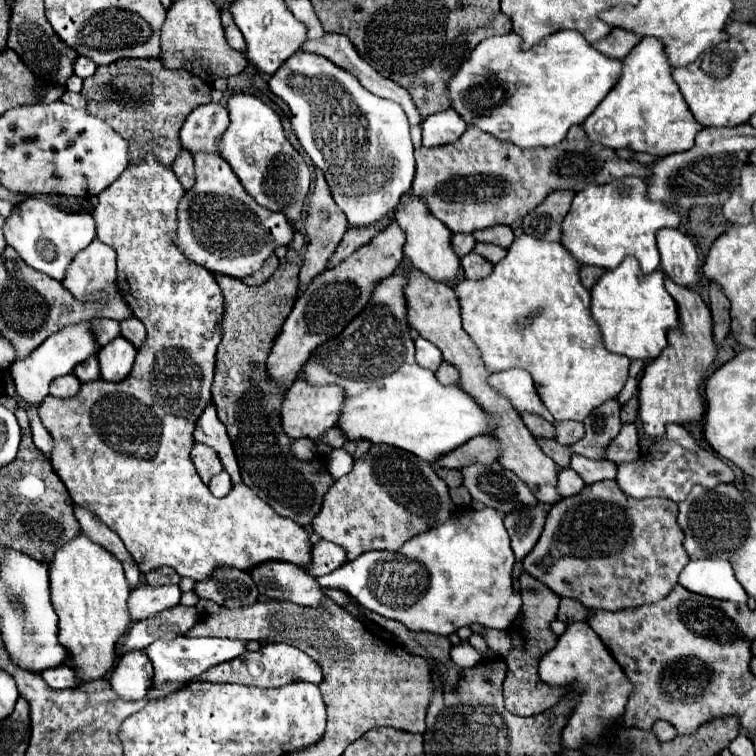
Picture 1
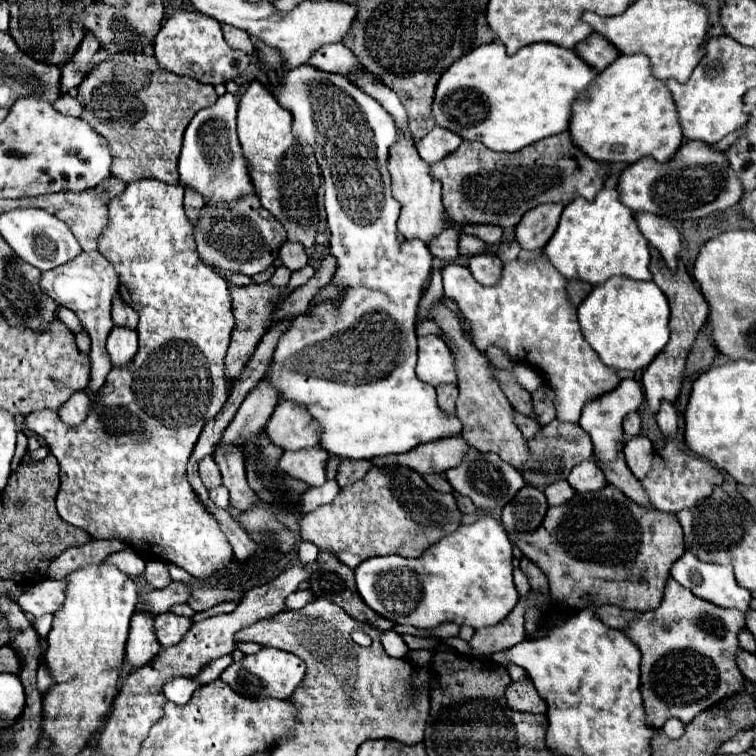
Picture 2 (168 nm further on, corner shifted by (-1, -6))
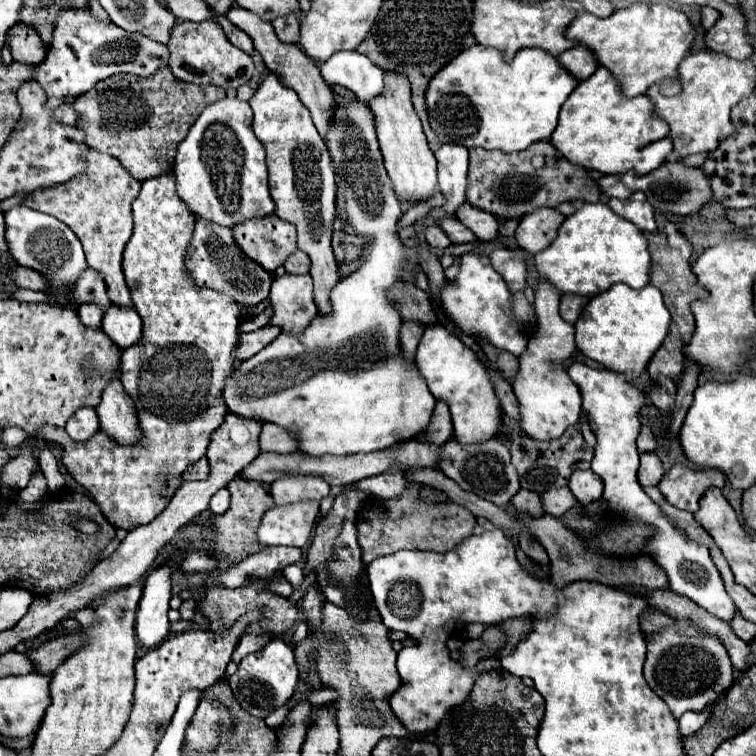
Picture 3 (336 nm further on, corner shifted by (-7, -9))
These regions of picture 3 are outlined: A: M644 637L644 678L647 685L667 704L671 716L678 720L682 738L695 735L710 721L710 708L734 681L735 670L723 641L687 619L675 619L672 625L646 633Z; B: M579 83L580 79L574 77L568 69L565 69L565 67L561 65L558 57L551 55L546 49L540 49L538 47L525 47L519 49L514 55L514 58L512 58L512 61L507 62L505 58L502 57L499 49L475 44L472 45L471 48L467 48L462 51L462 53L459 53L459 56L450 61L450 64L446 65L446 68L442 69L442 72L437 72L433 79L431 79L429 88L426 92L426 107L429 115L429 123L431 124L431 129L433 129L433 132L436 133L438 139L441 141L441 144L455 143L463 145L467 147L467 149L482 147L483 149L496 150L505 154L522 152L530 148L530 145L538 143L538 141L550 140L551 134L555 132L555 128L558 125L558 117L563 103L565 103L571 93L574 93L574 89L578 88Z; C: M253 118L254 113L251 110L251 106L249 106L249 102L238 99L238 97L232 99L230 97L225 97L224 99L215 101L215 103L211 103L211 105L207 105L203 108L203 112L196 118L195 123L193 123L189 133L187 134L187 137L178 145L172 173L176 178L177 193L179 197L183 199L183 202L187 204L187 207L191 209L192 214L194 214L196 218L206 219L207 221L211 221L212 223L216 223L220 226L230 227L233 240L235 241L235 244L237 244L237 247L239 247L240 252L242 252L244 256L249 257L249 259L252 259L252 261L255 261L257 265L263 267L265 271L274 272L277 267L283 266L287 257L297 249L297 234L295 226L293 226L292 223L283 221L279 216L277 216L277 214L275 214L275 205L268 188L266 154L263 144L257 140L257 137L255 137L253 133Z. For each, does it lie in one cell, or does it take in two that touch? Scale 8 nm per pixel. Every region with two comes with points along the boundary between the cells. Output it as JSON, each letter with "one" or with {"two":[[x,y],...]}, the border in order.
{"A":{"two":[[709,710],[700,710],[698,712],[686,711],[678,720]]},"B":"one","C":{"two":[[274,212],[247,218],[229,226]]}}

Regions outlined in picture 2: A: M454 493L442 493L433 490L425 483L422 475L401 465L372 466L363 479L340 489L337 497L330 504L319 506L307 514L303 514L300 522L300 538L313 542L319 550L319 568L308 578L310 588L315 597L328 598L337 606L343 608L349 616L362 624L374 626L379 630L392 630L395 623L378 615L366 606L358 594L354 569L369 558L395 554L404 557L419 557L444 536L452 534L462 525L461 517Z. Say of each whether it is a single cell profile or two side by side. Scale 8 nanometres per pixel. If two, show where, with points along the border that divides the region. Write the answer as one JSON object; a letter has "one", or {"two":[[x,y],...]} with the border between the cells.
{"A":{"two":[[320,549],[327,548],[343,564],[353,569]]}}

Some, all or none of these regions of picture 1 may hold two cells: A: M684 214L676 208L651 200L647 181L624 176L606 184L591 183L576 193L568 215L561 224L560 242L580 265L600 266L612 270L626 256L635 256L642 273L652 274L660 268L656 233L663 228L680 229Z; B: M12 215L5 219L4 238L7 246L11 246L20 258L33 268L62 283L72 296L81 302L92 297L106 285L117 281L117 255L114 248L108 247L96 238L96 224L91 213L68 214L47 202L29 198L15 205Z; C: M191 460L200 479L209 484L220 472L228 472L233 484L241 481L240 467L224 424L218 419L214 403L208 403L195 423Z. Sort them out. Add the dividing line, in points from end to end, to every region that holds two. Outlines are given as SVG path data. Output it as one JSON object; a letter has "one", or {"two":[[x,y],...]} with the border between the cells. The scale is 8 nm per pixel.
{"A":"one","B":{"two":[[96,238],[69,263],[62,282]]},"C":{"two":[[194,441],[210,446],[219,457],[224,470]]}}

